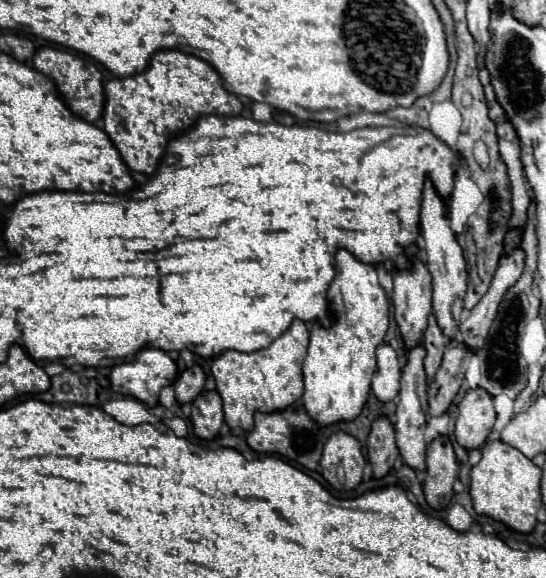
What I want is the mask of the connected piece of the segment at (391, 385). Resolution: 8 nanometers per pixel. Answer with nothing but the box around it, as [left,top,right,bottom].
[372,344,400,402]

